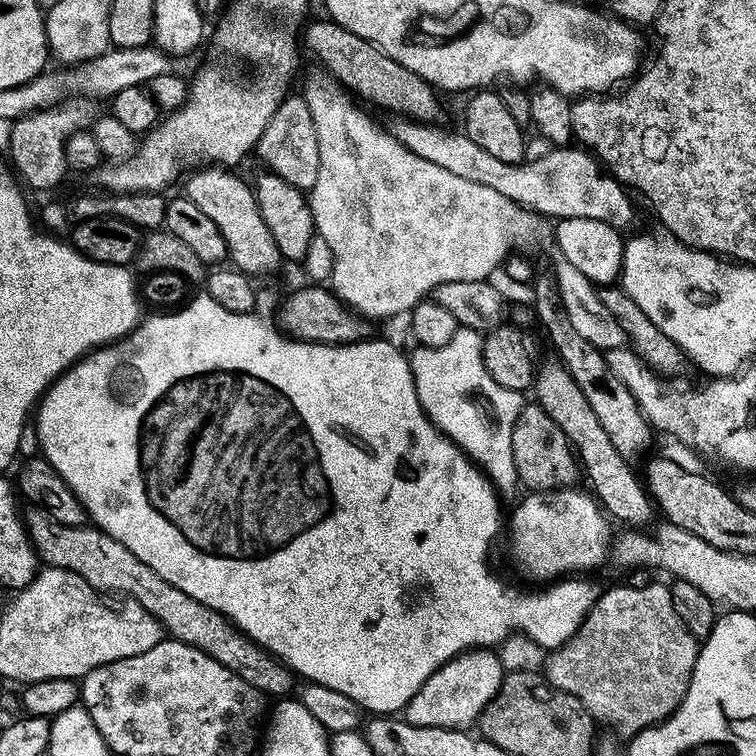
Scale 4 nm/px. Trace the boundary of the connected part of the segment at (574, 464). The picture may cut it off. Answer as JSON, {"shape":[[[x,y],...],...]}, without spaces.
{"shape":[[[535,402],[525,403],[521,413],[518,414],[517,421],[514,422],[513,458],[519,483],[524,488],[528,487],[528,490],[532,492],[550,492],[553,488],[571,488],[577,483],[576,479],[581,479],[582,476],[582,469],[566,434],[562,434],[558,422],[554,422],[554,418],[550,418],[550,414],[546,414],[546,410],[542,410],[542,406]]]}

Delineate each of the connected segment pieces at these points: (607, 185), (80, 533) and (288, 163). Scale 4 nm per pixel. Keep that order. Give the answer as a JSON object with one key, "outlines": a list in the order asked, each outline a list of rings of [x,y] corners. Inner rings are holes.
{"outlines":[[[[396,118],[392,121],[390,131],[393,138],[402,142],[406,150],[418,154],[418,158],[426,158],[426,162],[434,162],[434,166],[442,166],[442,170],[458,174],[458,178],[478,182],[478,186],[490,186],[490,190],[506,194],[510,202],[529,208],[541,218],[551,218],[556,222],[568,218],[590,218],[625,230],[636,216],[629,189],[605,171],[600,161],[587,150],[573,146],[553,147],[552,152],[537,160],[511,164],[494,158],[459,131],[443,132],[434,128],[433,123],[419,120]]],[[[32,506],[29,509],[29,512],[26,512],[28,535],[36,549],[37,557],[47,567],[70,569],[100,594],[125,592],[130,599],[137,600],[144,607],[141,609],[147,615],[153,616],[160,623],[161,629],[171,639],[202,650],[265,694],[273,692],[276,698],[280,698],[289,693],[286,691],[291,688],[292,680],[294,681],[293,673],[271,652],[265,652],[260,645],[249,640],[221,612],[190,598],[190,594],[182,594],[182,590],[158,578],[158,574],[154,574],[154,570],[146,566],[146,562],[142,562],[130,550],[126,550],[122,542],[110,538],[110,534],[101,532],[99,528],[84,524],[66,526],[55,520],[45,508]]],[[[288,94],[270,118],[266,130],[254,149],[265,169],[284,179],[294,188],[310,190],[318,182],[318,139],[312,112],[307,109],[303,95]]]]}

